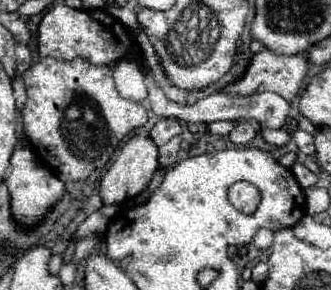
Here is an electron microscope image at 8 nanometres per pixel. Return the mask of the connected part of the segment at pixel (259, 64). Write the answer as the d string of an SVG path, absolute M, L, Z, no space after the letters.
M270 49L256 53L244 73L244 77L226 87L230 95L250 95L254 91L274 91L286 101L294 101L300 83L306 77L308 59L304 53L280 55Z

